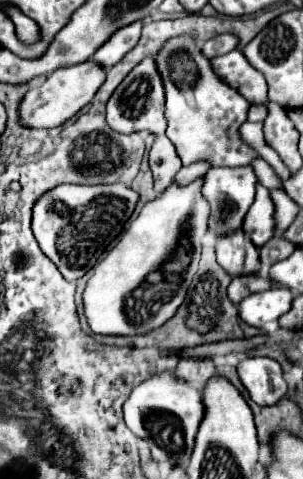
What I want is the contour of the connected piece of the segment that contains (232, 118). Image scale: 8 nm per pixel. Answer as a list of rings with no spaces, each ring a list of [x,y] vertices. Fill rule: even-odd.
[[[189,35],[169,39],[155,55],[155,62],[165,89],[164,115],[167,118],[167,138],[175,144],[183,164],[191,164],[201,158],[209,160],[213,166],[251,164],[251,160],[257,154],[245,142],[241,142],[241,136],[237,132],[239,126],[247,120],[249,102],[235,88],[219,79],[211,67],[210,60],[196,46],[194,39]],[[173,82],[191,85],[175,86]]]

